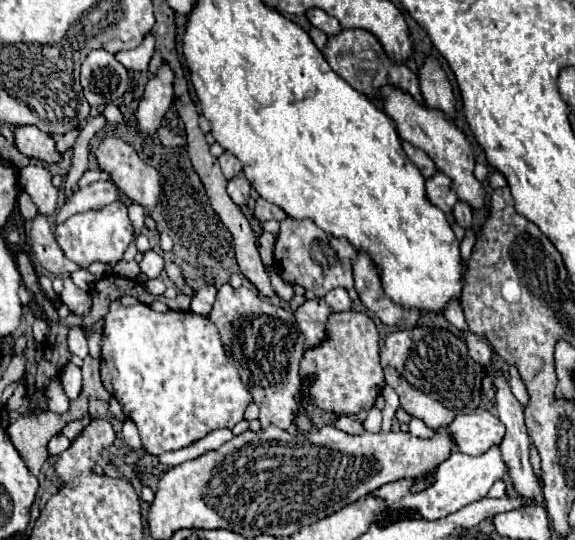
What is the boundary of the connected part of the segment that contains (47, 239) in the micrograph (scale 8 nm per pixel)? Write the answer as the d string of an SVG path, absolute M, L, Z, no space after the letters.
M46 215L34 217L30 239L32 239L34 255L46 271L50 271L54 275L66 275L66 273L72 273L78 269L78 265L74 261L68 261L68 257L62 253L60 245L56 243Z

